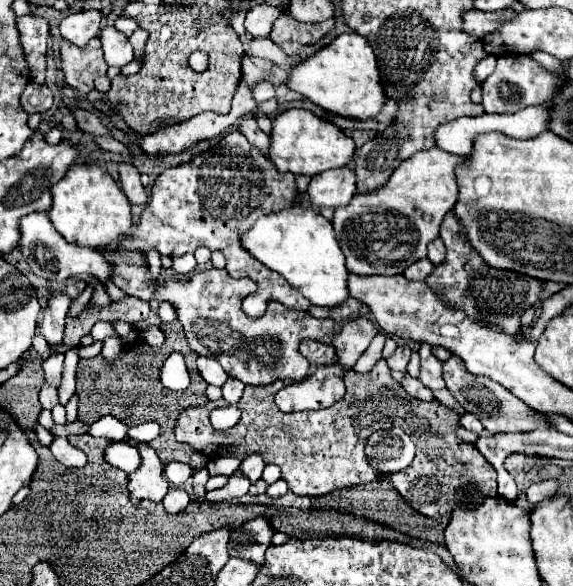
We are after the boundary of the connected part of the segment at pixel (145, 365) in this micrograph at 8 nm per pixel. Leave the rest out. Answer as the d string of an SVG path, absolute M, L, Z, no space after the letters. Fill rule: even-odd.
M179 321L173 323L161 323L159 329L165 335L165 343L159 347L151 347L145 341L135 341L123 347L123 353L109 363L101 353L93 359L83 359L77 365L77 395L79 395L79 407L77 407L77 419L85 425L95 423L97 419L105 415L113 415L119 421L127 423L129 427L145 423L145 421L155 421L161 425L161 435L153 439L149 445L157 451L161 461L191 461L193 449L189 445L177 443L173 435L173 427L177 421L177 415L187 409L187 407L197 407L207 403L207 383L201 379L195 359L199 357L187 343L187 337L181 329ZM171 353L181 353L185 357L187 371L191 375L191 385L185 391L169 391L163 387L159 373L163 367L163 361Z

